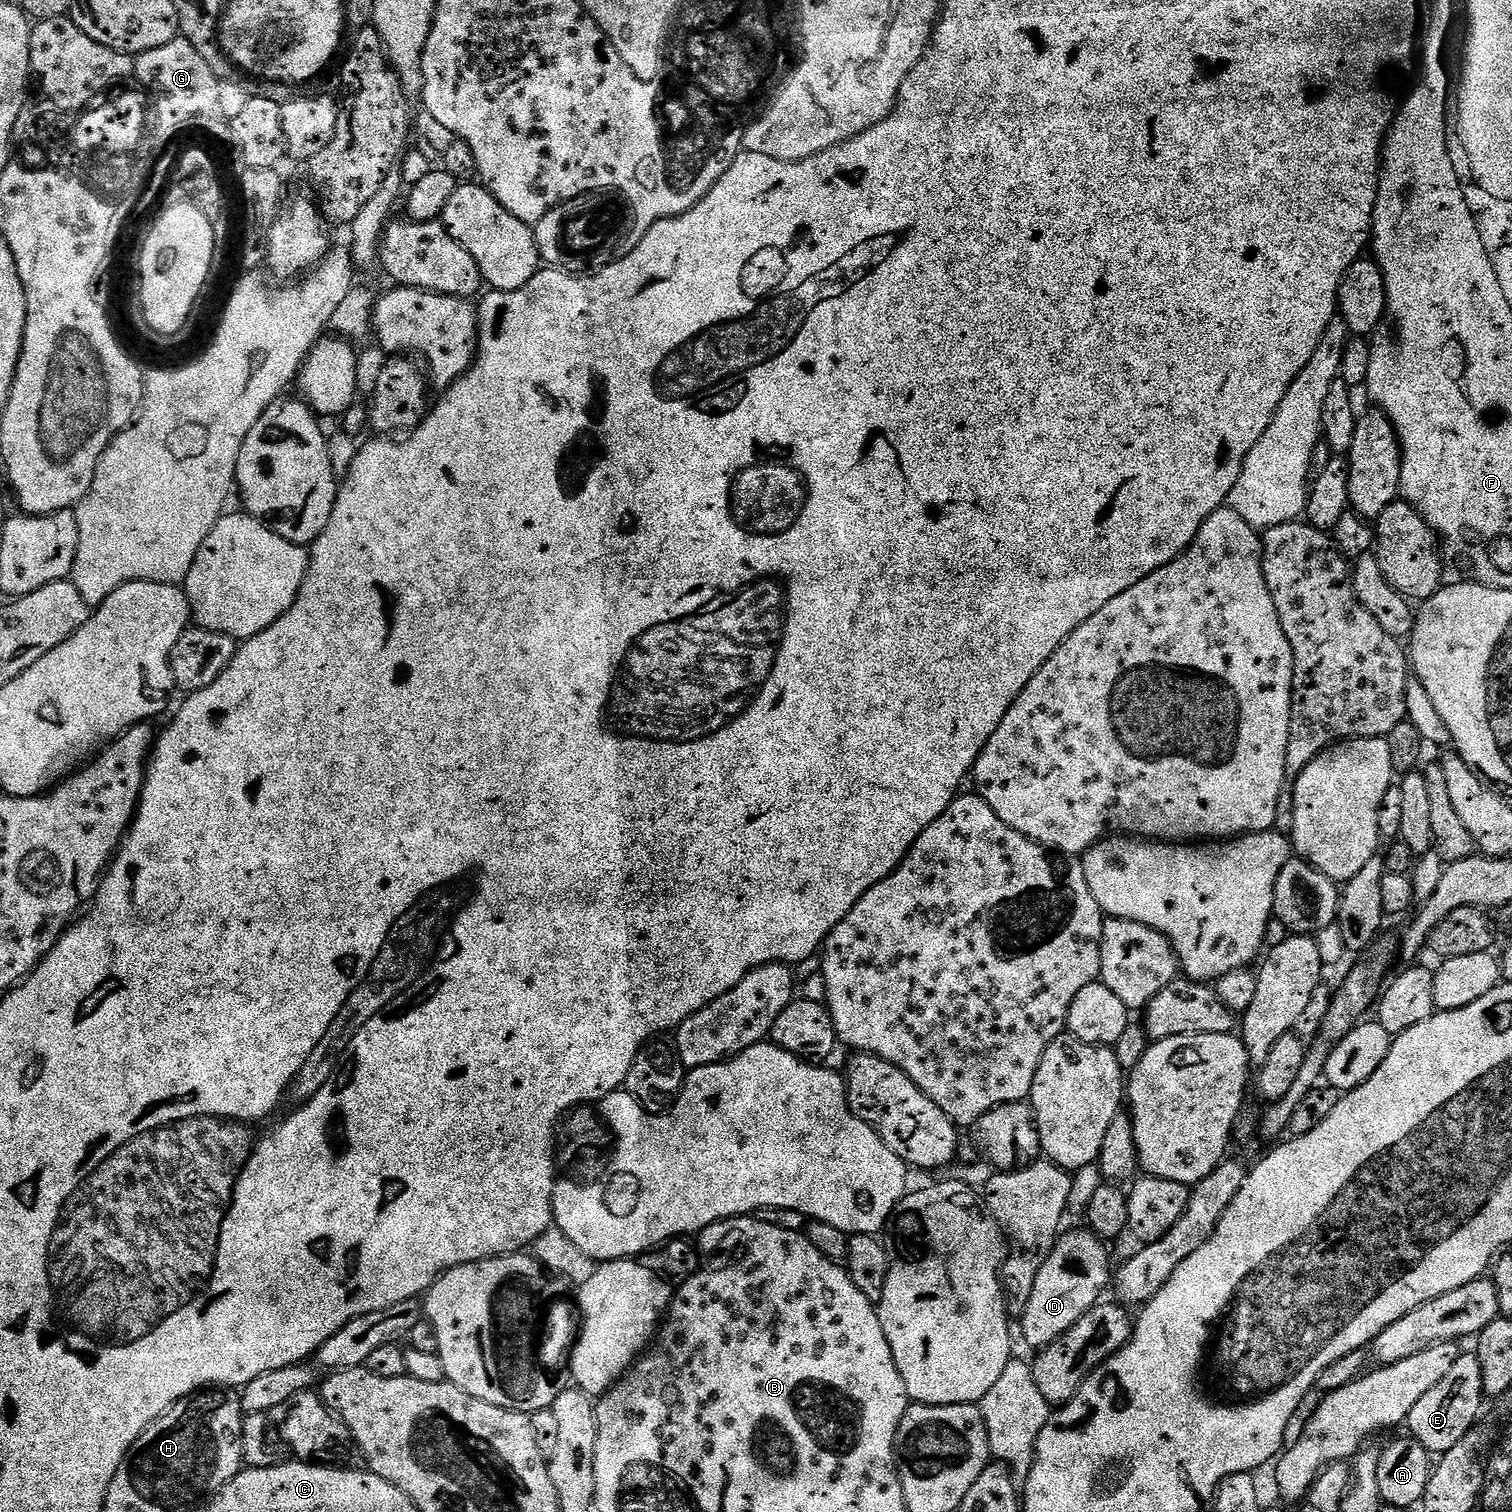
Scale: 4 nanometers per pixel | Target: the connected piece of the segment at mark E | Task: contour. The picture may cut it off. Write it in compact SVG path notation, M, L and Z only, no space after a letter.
M1462 1354L1454 1366L1430 1390L1430 1394L1422 1394L1418 1402L1414 1402L1414 1410L1410 1410L1406 1421L1406 1428L1409 1428L1411 1439L1422 1442L1426 1450L1433 1454L1443 1454L1450 1450L1450 1446L1458 1446L1462 1438L1481 1419L1480 1407L1486 1403L1484 1387L1482 1386L1482 1366L1474 1354Z

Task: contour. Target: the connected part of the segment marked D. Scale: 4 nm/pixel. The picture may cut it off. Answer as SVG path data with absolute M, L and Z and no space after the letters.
M1084 1226L1067 1232L1057 1239L1050 1258L1046 1258L1042 1270L1038 1270L1030 1302L1026 1302L1019 1317L1020 1332L1032 1350L1052 1344L1062 1334L1066 1334L1066 1330L1070 1330L1070 1326L1074 1326L1082 1314L1101 1303L1103 1296L1100 1295L1107 1288L1109 1291L1114 1276L1114 1264L1108 1261L1109 1245L1105 1241Z

